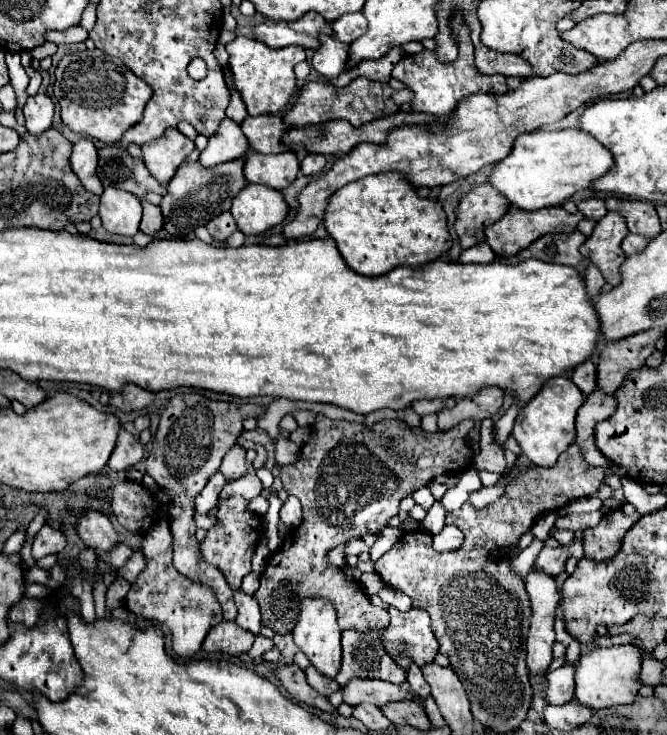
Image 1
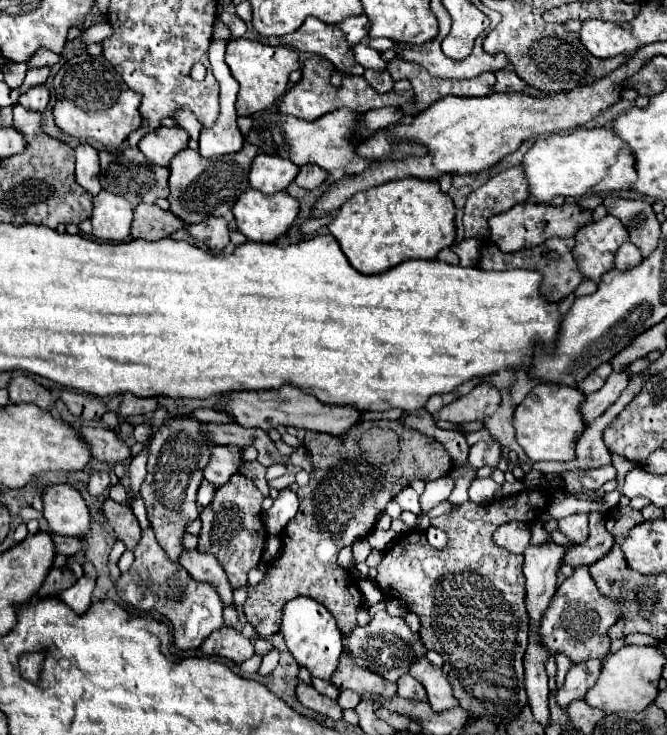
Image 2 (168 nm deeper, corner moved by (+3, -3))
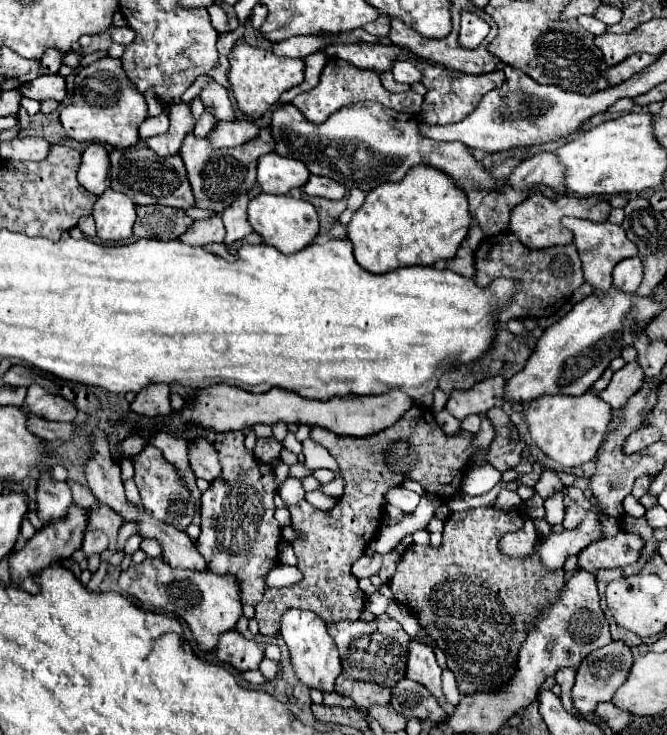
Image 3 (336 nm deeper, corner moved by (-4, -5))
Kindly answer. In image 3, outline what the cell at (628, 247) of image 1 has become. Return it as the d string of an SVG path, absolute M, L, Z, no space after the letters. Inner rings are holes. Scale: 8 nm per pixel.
M639 256L625 258L625 262L619 262L613 270L613 286L625 292L635 292L641 280L643 280L643 264Z

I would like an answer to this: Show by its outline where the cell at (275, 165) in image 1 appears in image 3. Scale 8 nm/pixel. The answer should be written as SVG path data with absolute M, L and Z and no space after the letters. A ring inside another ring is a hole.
M269 152L259 158L257 182L267 194L289 194L291 188L299 188L309 180L309 170L303 162L293 158L283 158Z

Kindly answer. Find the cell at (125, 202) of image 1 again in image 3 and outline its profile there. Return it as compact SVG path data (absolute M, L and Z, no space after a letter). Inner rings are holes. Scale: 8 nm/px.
M107 188L93 206L93 218L101 240L127 240L133 234L133 222L137 218L135 204L125 194Z

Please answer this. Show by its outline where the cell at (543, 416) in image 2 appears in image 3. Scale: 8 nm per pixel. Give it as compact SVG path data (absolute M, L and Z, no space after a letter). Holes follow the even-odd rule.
M591 390L581 396L541 396L537 400L531 400L529 408L525 410L525 422L529 426L533 442L543 454L553 458L561 466L581 466L589 460L595 460L609 420L611 406Z

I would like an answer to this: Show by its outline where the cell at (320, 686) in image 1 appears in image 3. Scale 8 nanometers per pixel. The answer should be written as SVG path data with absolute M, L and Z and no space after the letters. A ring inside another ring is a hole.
M331 692L331 694L323 694L323 702L327 704L327 706L343 706L343 708L351 708L353 706L353 700L351 698L345 698L345 696L341 696L341 694L337 694L337 692Z

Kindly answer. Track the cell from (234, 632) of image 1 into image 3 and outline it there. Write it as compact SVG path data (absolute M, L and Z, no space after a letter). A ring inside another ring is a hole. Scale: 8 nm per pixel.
M229 630L221 634L217 644L217 658L235 666L237 670L253 670L259 668L263 660L263 650L255 640L247 640L243 634Z

